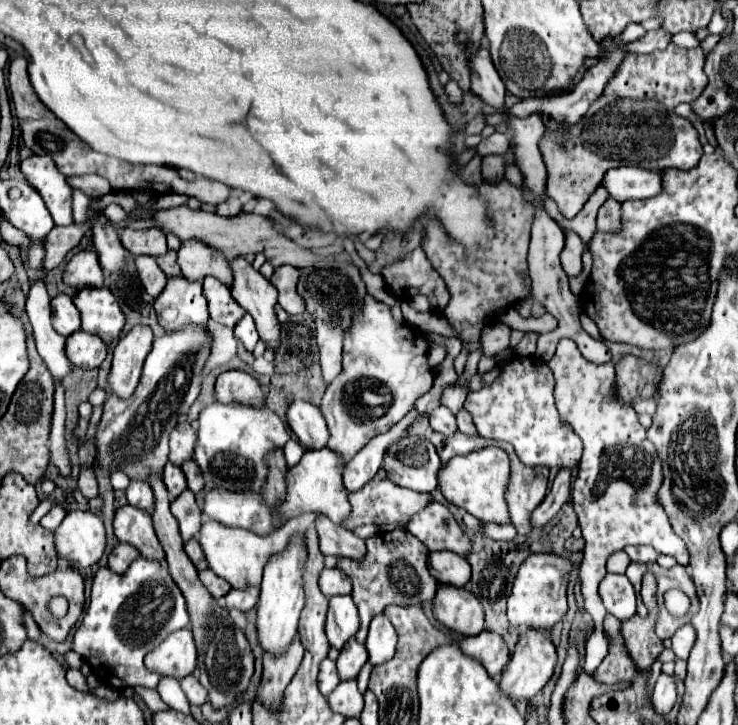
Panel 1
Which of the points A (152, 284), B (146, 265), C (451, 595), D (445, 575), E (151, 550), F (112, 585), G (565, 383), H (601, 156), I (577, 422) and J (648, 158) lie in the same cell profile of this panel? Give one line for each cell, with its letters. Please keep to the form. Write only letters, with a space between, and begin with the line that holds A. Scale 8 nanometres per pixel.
A B
C
D
E
F
G I
H J

